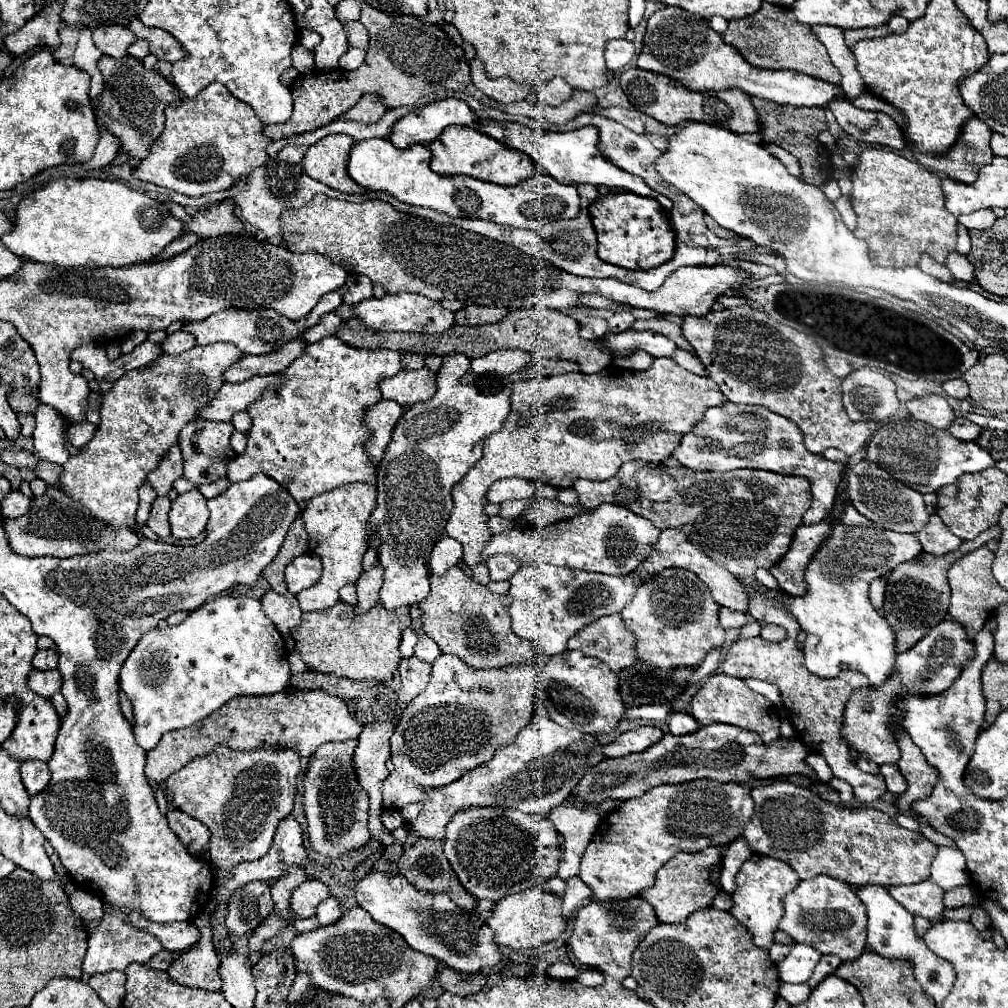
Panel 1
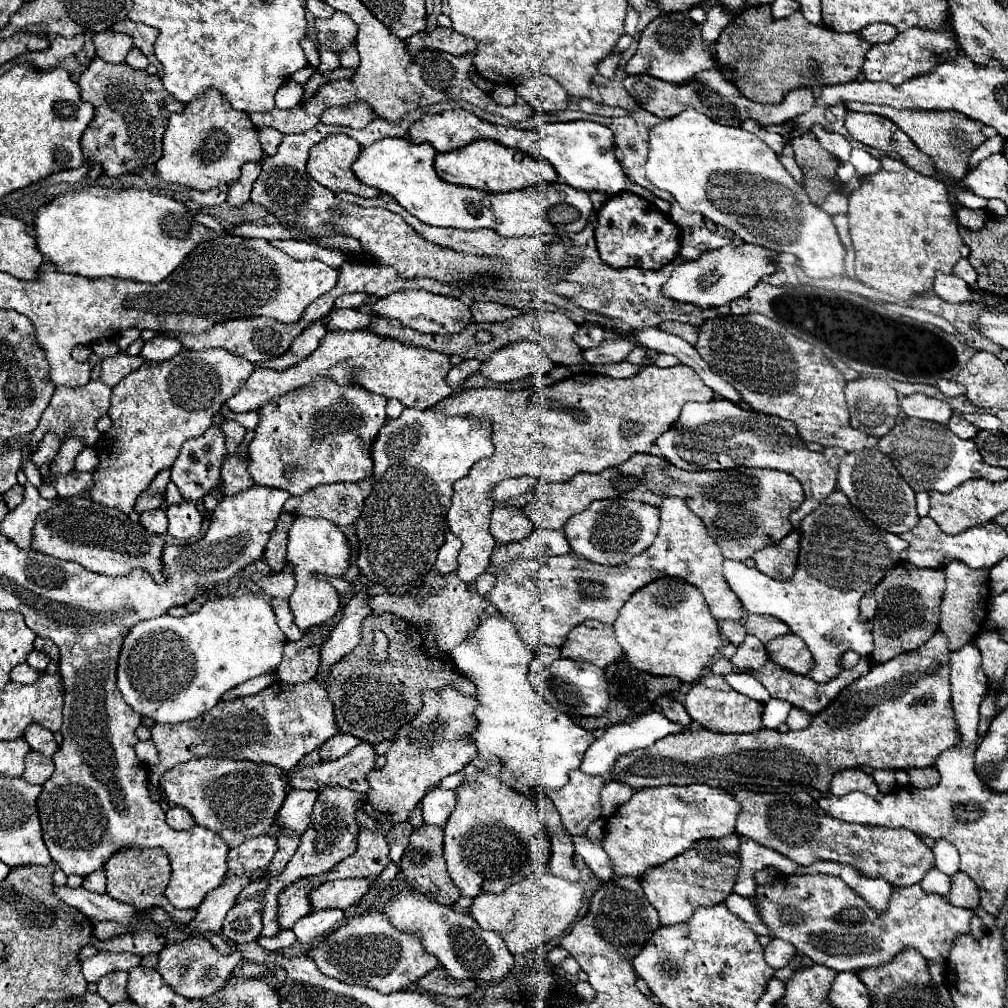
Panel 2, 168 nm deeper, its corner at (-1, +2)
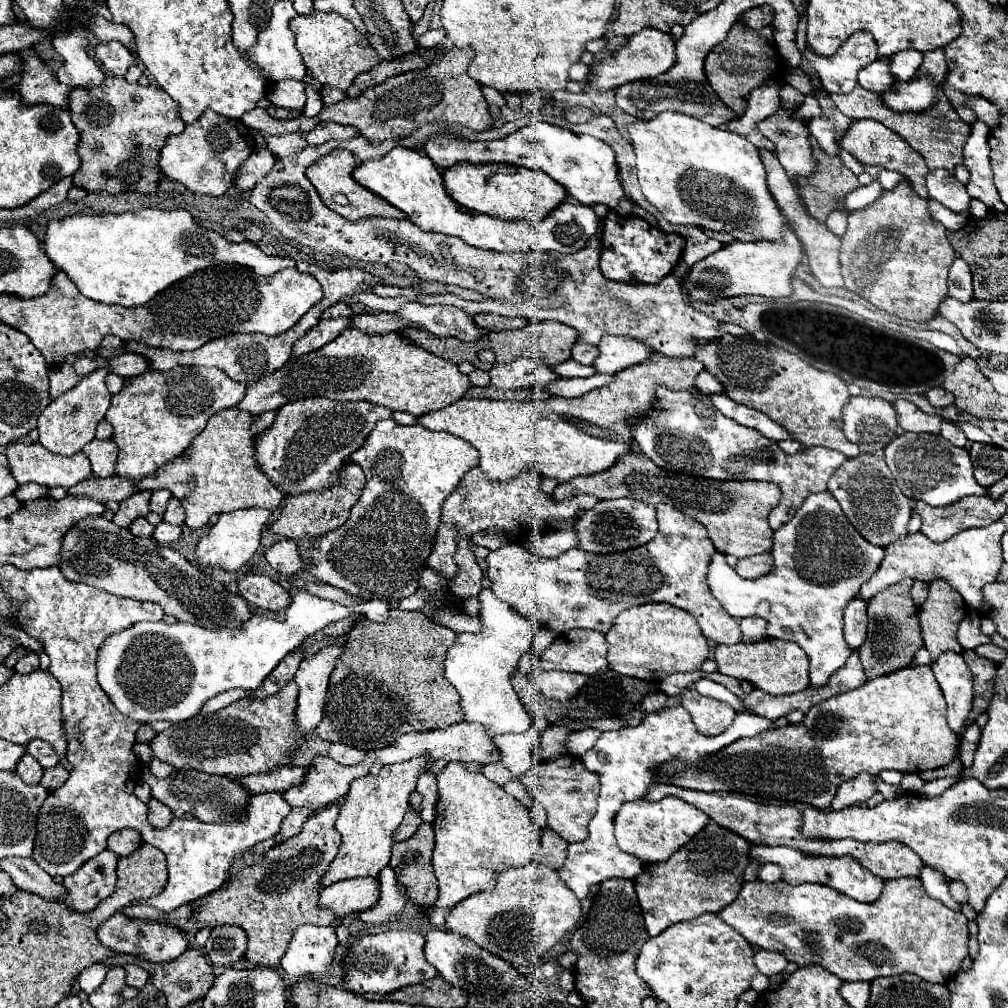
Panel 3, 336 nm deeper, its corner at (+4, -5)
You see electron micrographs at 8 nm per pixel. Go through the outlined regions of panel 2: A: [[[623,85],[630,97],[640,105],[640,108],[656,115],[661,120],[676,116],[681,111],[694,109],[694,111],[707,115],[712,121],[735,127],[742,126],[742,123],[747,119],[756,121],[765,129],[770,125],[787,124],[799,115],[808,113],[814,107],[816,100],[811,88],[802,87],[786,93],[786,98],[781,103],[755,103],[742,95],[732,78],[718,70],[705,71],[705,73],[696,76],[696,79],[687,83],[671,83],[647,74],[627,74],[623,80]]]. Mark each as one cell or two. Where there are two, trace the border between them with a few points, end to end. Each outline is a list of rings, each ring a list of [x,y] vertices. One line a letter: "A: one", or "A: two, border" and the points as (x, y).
A: one

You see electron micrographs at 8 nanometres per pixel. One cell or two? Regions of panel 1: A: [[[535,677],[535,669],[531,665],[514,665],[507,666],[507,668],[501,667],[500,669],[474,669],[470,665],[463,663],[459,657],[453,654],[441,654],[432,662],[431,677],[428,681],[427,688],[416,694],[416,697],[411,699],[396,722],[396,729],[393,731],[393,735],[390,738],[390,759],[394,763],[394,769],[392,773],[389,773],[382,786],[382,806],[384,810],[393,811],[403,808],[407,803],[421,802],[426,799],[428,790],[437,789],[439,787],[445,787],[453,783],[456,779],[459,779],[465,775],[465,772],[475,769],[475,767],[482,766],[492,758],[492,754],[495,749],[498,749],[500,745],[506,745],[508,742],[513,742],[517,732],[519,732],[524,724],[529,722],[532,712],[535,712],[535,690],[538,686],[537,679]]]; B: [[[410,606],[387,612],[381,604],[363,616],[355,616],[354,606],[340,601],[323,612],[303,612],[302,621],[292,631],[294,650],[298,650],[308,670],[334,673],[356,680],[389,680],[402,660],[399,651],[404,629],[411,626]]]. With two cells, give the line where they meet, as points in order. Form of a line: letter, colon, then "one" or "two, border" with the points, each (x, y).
A: one
B: one

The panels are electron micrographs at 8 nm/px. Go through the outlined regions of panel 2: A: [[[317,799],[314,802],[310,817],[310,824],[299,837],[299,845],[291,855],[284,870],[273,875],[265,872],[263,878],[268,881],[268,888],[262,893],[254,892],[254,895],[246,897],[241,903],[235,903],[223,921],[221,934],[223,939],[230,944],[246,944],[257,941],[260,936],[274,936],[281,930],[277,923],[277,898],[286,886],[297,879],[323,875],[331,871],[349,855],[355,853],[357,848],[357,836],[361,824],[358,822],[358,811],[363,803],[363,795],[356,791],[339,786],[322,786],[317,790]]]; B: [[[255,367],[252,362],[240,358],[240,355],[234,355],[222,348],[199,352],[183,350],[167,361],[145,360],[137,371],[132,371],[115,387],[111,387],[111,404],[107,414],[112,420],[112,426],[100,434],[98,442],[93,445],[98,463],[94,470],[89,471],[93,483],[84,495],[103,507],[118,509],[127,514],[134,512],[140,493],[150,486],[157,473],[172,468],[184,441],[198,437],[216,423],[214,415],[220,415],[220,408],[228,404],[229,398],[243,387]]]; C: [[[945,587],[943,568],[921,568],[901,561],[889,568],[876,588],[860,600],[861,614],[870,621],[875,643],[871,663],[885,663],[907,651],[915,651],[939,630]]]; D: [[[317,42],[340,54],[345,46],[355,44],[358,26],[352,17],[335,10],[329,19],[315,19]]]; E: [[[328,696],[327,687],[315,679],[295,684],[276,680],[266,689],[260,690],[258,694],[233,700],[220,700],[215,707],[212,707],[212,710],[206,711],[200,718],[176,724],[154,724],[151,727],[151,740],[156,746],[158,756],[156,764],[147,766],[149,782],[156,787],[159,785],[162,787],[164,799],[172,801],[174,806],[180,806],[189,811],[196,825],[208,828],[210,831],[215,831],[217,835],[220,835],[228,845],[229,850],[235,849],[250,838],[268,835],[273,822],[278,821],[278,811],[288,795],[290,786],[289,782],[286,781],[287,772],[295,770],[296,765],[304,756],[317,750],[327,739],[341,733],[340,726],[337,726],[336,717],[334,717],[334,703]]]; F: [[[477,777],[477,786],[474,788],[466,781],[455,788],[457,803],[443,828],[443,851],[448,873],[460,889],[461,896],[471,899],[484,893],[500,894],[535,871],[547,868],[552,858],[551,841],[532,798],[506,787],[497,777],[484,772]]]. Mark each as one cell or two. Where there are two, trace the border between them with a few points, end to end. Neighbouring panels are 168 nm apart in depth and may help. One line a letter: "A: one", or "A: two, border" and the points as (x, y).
A: two, border (262, 893), (260, 908), (260, 918), (262, 921), (261, 935)
B: one
C: two, border (872, 591), (877, 606), (870, 620)
D: one
E: two, border (287, 771), (268, 762), (201, 756), (185, 760), (170, 768), (158, 780), (159, 784)
F: one

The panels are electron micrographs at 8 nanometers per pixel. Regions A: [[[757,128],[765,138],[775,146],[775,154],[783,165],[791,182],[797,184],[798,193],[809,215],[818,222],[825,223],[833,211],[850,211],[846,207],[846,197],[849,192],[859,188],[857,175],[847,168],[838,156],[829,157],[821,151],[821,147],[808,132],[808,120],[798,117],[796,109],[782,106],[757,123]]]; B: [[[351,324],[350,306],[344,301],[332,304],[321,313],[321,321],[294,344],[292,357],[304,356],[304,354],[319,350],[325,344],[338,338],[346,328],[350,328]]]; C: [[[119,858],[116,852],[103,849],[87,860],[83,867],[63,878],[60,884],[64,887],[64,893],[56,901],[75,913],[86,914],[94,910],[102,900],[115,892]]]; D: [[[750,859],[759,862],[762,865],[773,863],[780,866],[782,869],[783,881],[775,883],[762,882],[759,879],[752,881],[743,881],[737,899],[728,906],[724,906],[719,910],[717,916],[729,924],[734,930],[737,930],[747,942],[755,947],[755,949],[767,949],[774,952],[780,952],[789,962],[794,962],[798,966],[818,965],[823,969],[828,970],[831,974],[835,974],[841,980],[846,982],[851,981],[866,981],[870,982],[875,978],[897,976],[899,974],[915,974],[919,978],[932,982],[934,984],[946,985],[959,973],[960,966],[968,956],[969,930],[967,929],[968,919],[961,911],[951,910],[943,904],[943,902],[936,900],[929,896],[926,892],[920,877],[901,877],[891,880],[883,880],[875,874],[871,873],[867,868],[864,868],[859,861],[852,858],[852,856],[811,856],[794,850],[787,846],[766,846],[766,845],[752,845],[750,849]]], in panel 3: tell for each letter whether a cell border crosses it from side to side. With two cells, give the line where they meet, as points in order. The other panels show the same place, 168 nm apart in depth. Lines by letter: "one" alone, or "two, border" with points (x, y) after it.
A: two, border (810, 136), (812, 154), (817, 160), (817, 167), (814, 173), (800, 179), (796, 183)
B: two, border (351, 317), (342, 316), (321, 319)
C: one
D: two, border (885, 880), (880, 893), (871, 902), (859, 902), (822, 883), (794, 884), (783, 881)

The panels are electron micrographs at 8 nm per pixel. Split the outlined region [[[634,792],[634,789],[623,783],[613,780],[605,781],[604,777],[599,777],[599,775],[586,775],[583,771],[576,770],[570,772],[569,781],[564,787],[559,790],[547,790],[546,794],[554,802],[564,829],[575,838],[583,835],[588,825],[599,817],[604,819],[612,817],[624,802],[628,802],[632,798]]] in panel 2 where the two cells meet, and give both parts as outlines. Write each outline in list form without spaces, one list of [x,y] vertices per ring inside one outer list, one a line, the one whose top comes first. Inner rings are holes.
[[[576,770],[570,772],[564,787],[546,791],[561,816],[564,829],[573,838],[583,835],[588,825],[601,817],[600,792],[605,782],[604,777]]]
[[[613,780],[606,781],[600,792],[601,817],[609,819],[624,802],[632,798],[634,789]]]

